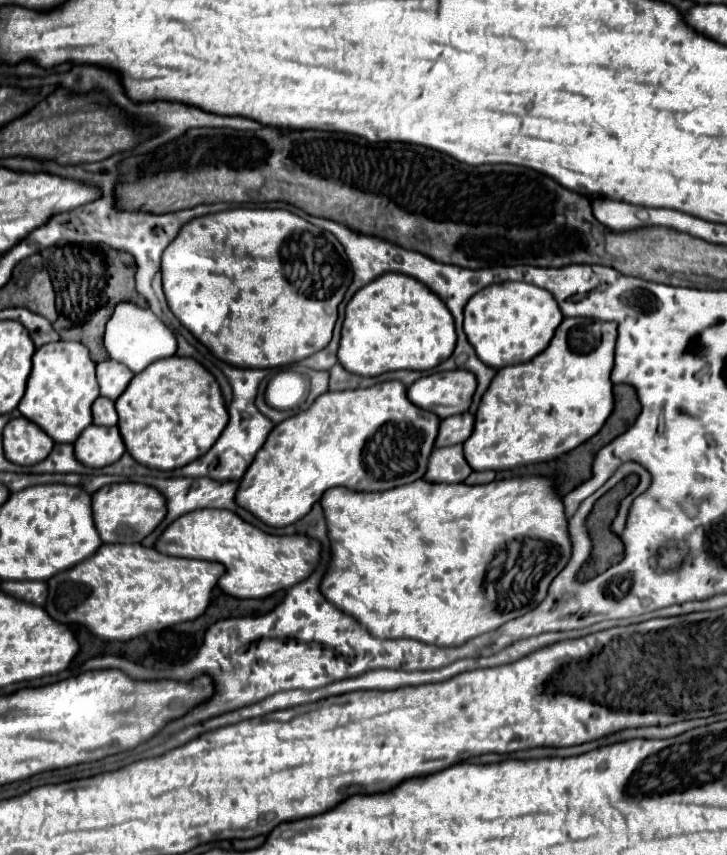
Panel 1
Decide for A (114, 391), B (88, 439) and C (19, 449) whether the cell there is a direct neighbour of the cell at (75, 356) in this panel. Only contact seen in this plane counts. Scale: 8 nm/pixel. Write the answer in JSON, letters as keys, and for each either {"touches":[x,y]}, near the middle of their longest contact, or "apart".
{"A":{"touches":[97,380]},"B":{"touches":[81,432]},"C":{"touches":[39,427]}}

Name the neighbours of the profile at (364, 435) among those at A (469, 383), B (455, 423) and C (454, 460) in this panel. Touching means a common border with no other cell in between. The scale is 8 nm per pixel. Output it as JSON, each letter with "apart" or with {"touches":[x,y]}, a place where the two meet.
{"A":{"touches":[420,407]},"B":{"touches":[437,433]},"C":{"touches":[427,463]}}

